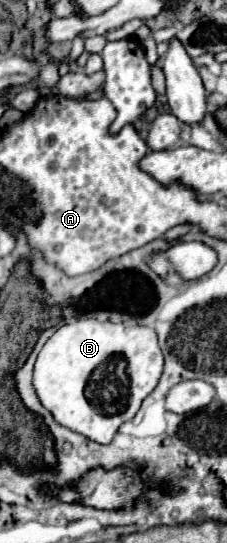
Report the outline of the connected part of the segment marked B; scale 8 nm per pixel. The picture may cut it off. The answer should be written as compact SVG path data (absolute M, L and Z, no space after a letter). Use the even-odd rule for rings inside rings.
M79 319L59 327L45 343L35 363L33 385L57 423L105 445L121 423L135 417L143 399L157 387L163 363L155 329Z

